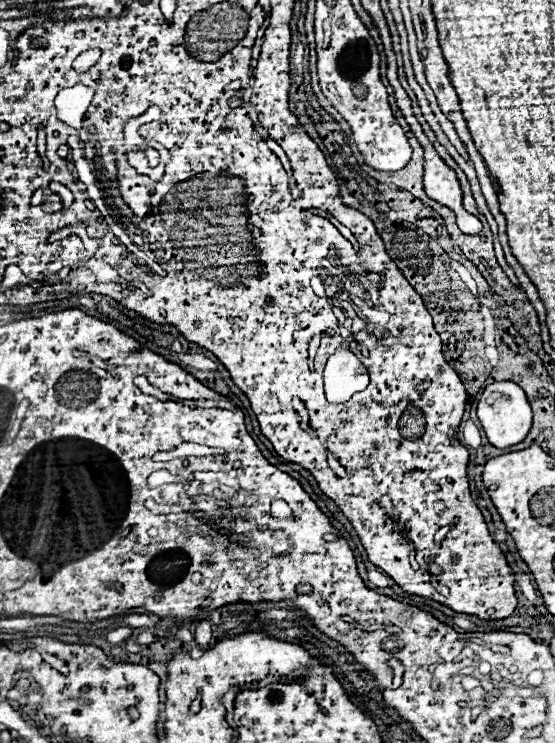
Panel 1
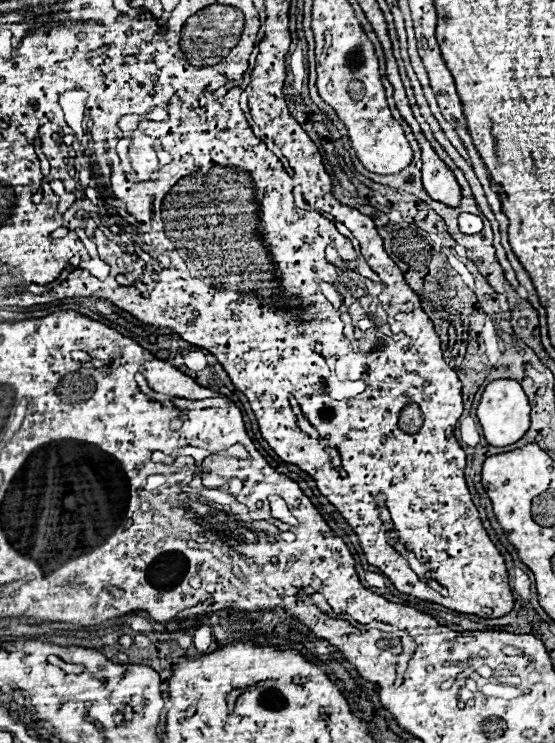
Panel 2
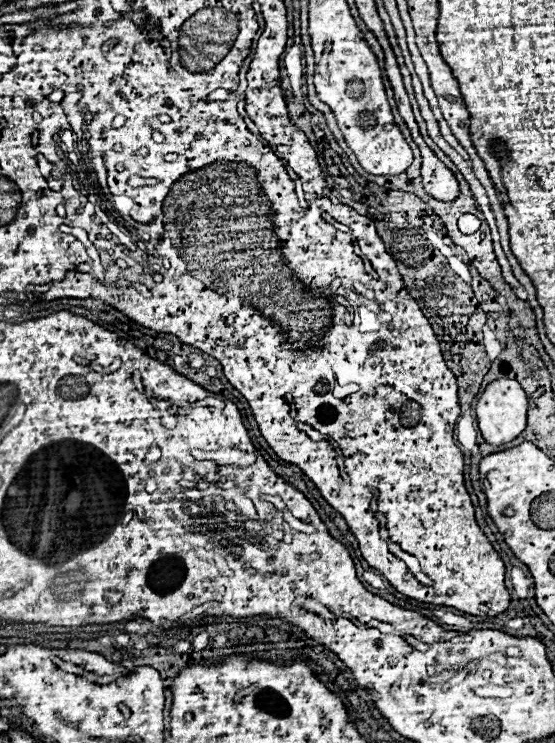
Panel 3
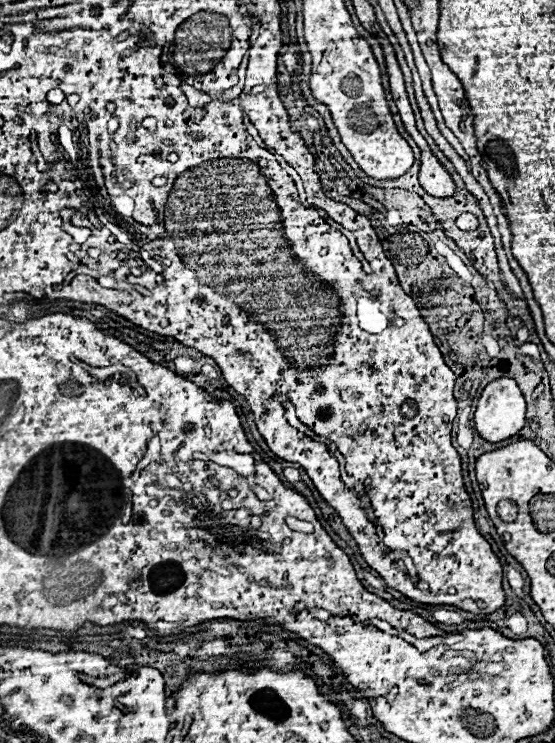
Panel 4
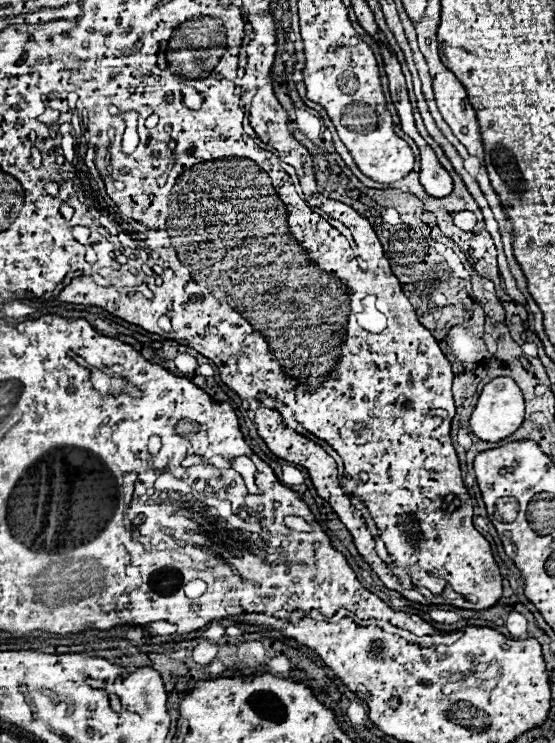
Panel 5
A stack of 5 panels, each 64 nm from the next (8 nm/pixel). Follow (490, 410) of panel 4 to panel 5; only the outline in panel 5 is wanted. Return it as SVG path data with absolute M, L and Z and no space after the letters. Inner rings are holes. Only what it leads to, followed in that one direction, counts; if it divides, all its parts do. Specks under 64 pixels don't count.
M498 376L492 382L488 382L482 388L482 394L478 396L478 404L468 420L468 428L474 436L478 436L484 442L500 442L512 432L520 428L524 420L524 396L522 390L516 386L516 382L508 376Z

